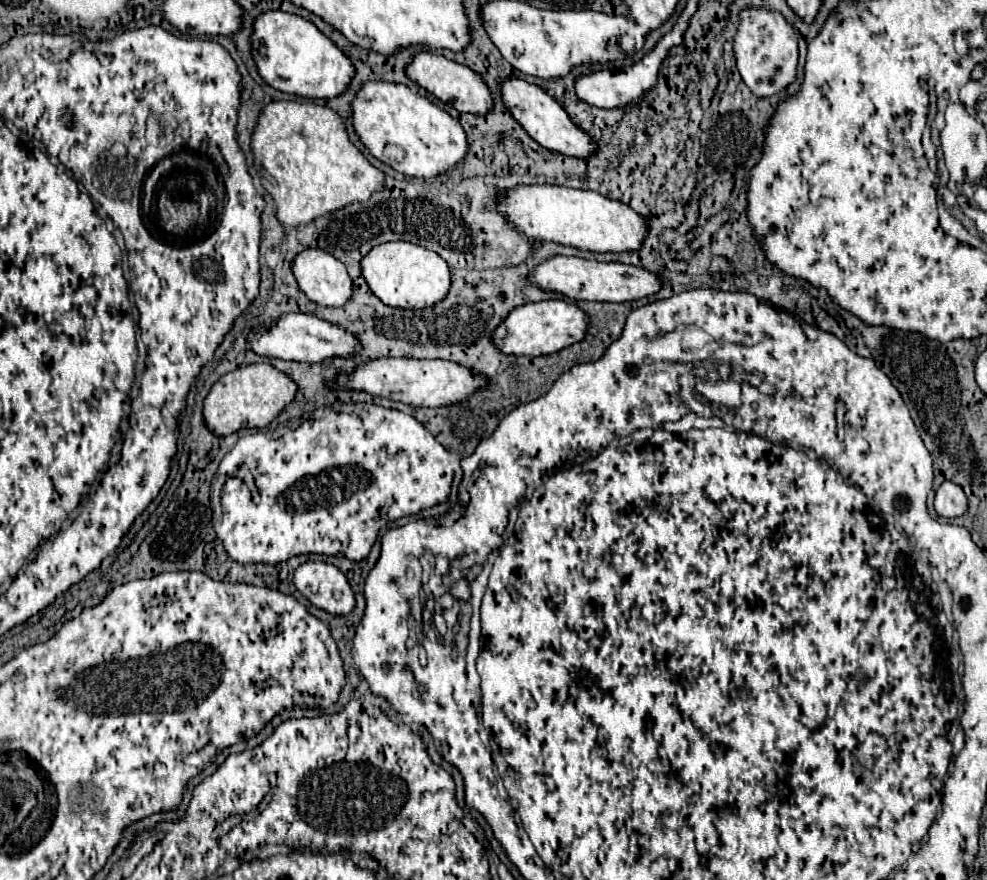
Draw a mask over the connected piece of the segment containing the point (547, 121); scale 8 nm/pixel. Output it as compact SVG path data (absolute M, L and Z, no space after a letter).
M511 78L501 84L501 94L503 94L503 102L505 102L505 106L509 106L513 118L527 130L527 134L535 142L539 142L547 150L553 150L553 152L559 152L565 156L575 156L575 158L589 158L597 152L599 144L585 130L581 130L577 124L573 124L569 114L563 110L563 106L555 98L551 98L545 90L541 90L539 86L523 82L519 78Z

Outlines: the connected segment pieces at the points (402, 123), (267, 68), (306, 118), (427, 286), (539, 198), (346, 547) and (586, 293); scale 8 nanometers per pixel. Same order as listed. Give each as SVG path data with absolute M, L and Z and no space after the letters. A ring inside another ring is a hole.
M365 82L353 100L353 126L369 152L413 178L433 178L453 170L469 154L469 142L457 118L441 110L429 98L417 94L409 86L391 82ZM387 146L399 146L401 154L385 158Z
M281 10L261 14L261 18L257 18L253 26L251 46L261 78L269 86L287 94L311 100L335 98L347 92L355 76L351 58L341 48L337 48L335 42L329 40L313 22L295 14Z
M271 102L259 116L259 124L253 132L253 154L259 156L261 168L265 176L271 178L267 182L269 194L277 204L277 218L285 226L301 226L309 224L315 218L341 210L353 202L365 202L371 194L385 188L385 174L375 168L363 152L349 140L345 120L327 106L319 106L313 102Z
M387 242L375 246L361 262L365 280L373 294L393 308L429 308L441 302L451 288L451 268L437 254L411 242Z
M515 186L501 194L497 202L497 210L509 218L509 222L527 238L537 242L557 242L565 246L573 246L579 250L591 250L591 252L637 252L643 246L643 240L649 232L649 218L637 214L633 208L619 200L611 200L607 196L601 196L599 192L589 190L573 190L563 186Z
M349 402L317 408L313 416L295 424L279 424L275 430L241 436L215 474L213 482L223 482L223 514L215 532L229 558L239 564L279 564L299 554L341 554L349 560L363 560L379 530L389 522L449 500L451 456L411 414ZM249 474L255 478L253 484L249 484Z
M557 256L541 262L533 270L529 280L535 286L541 286L543 290L561 292L563 296L569 296L573 300L597 300L597 302L641 300L661 290L659 274L649 272L645 268L633 264L621 264L621 262L597 262L597 260L573 258L573 256Z

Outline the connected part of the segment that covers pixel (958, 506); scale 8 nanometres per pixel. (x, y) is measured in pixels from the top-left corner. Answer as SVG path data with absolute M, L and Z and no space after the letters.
M945 480L935 494L935 510L943 518L957 518L967 510L967 496L959 484Z

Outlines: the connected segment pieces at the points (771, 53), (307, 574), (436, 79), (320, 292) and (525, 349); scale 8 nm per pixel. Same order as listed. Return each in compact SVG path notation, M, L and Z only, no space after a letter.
M767 8L743 10L741 26L737 30L733 46L735 46L739 74L755 96L767 98L783 92L789 84L793 84L797 76L797 60L799 60L797 34L789 26L789 22L785 22L783 14L769 12Z
M305 562L295 572L297 590L317 608L329 614L349 614L355 594L345 574L327 562Z
M419 52L415 60L407 66L407 76L419 86L423 86L425 90L429 90L433 96L437 96L441 102L447 102L453 108L457 108L459 112L487 114L493 110L493 96L483 76L445 56L437 56L431 52Z
M303 250L293 264L295 278L309 300L319 306L343 306L353 296L353 280L343 262L323 250Z
M541 300L513 310L509 318L505 318L505 322L495 330L495 342L501 346L501 350L505 350L505 354L543 356L581 342L587 334L587 328L589 316L577 304L565 300Z

